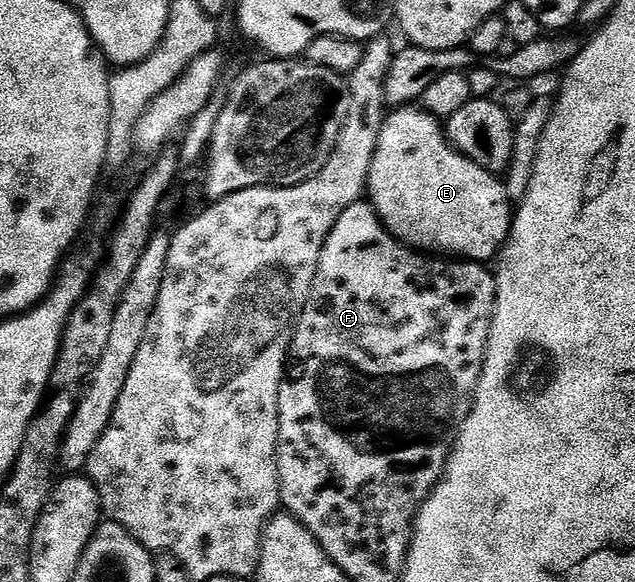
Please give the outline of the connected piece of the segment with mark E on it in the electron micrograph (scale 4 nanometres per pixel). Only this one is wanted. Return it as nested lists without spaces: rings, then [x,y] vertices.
[[[399,107],[386,114],[365,193],[368,198],[371,196],[369,204],[383,226],[404,245],[427,255],[487,263],[502,250],[511,234],[513,202],[507,195],[506,184],[458,153],[448,141],[440,118],[422,107]]]

